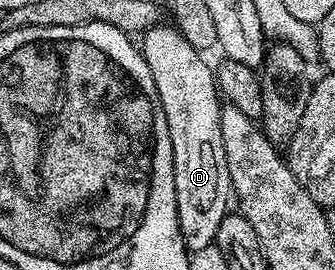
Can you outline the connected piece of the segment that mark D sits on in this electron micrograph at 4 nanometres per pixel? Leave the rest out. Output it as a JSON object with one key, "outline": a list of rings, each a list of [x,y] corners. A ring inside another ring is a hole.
{"outline":[[[160,24],[142,33],[143,58],[154,76],[154,86],[169,124],[173,148],[174,188],[177,196],[178,226],[188,251],[195,253],[214,243],[217,228],[229,212],[233,194],[221,135],[220,108],[223,105],[215,73],[199,50],[179,30]]]}

